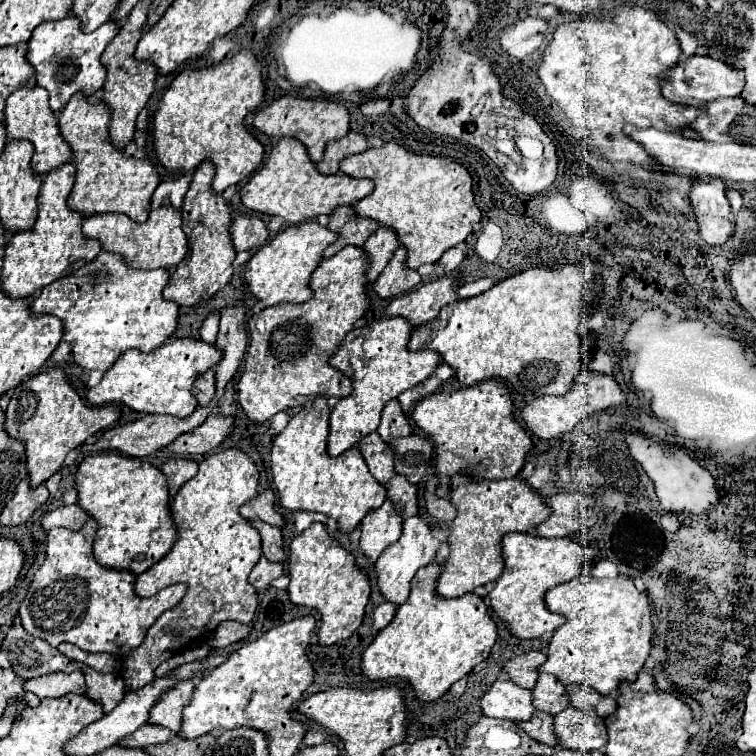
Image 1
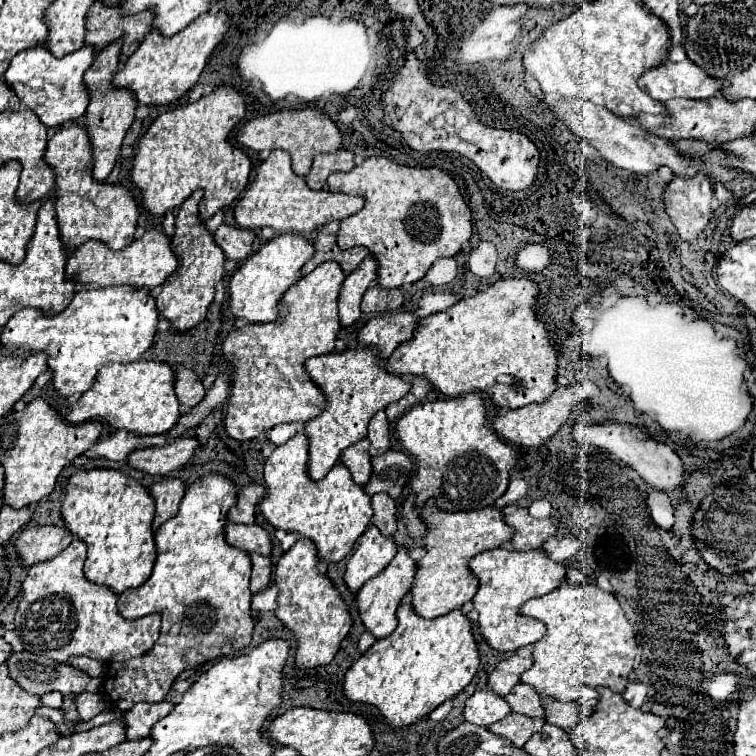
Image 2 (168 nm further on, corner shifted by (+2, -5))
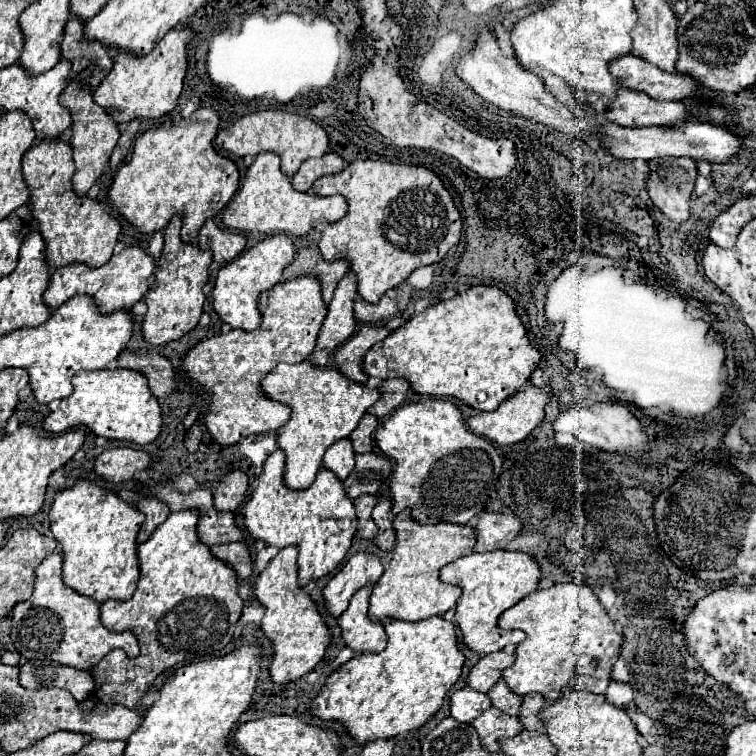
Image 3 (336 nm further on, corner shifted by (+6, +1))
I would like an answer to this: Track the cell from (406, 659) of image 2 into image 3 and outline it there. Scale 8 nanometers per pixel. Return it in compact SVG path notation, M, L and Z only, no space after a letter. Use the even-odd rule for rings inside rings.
M432 616L420 622L386 618L382 620L382 624L386 626L388 634L386 648L380 654L358 654L346 664L342 664L326 678L324 688L310 704L312 716L342 724L358 744L368 744L378 738L394 738L398 734L422 728L428 718L440 710L446 692L456 684L464 664L464 656L456 644L454 626L440 616Z

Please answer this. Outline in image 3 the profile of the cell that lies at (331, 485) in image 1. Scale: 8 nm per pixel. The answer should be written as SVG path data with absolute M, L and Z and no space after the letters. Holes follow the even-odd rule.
M276 450L264 462L258 486L244 504L244 528L254 540L262 540L266 546L298 546L298 584L304 588L308 582L334 572L334 568L344 560L356 534L358 518L352 500L342 488L342 482L334 478L330 470L320 470L314 484L300 492L288 490L282 474L284 452Z

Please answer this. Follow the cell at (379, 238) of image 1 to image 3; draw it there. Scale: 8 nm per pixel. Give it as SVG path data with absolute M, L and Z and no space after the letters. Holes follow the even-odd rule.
M346 274L338 288L334 290L334 298L330 302L326 320L320 328L316 350L326 348L328 352L334 352L340 344L344 344L356 330L356 320L352 312L352 304L356 300L356 278L354 274Z

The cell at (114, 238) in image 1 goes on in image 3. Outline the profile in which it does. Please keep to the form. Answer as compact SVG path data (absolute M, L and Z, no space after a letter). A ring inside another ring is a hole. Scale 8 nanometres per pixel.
M138 246L124 248L118 256L112 256L102 268L88 268L86 264L64 266L52 274L50 284L44 292L44 302L50 310L56 310L70 298L78 294L86 294L94 298L102 314L112 314L116 310L130 310L146 294L148 280L154 274L154 268L156 268L154 260Z

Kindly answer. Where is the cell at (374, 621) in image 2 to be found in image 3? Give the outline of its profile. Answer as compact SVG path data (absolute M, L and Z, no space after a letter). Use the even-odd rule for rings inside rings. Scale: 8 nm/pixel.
M374 586L358 590L350 600L350 606L340 616L338 626L342 630L342 642L358 654L364 652L382 652L386 648L388 636L382 624L376 624L368 618L368 598Z

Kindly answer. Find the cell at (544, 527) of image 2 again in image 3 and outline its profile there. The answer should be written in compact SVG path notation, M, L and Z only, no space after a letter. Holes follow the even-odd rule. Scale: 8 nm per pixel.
M482 512L478 514L478 522L474 524L476 546L472 552L490 552L506 546L520 532L522 522L514 514L494 514Z

